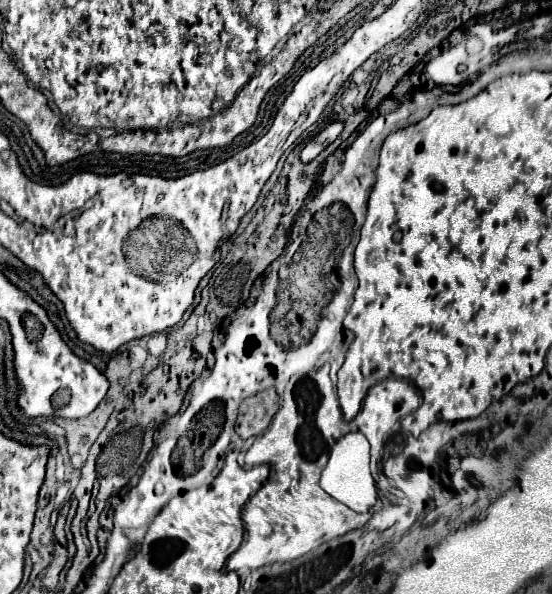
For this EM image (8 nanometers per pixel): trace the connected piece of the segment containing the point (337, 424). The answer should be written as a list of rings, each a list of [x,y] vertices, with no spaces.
[[[329,366],[309,372],[305,378],[293,376],[287,382],[279,412],[245,454],[245,464],[267,464],[271,468],[271,476],[245,504],[245,540],[227,560],[227,570],[257,570],[279,560],[295,560],[333,538],[361,528],[371,518],[371,514],[357,514],[335,502],[335,498],[319,486],[319,478],[333,444],[351,428],[353,424],[345,422],[337,404]]]

